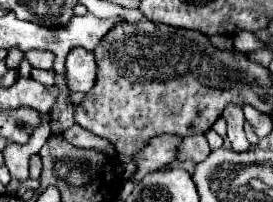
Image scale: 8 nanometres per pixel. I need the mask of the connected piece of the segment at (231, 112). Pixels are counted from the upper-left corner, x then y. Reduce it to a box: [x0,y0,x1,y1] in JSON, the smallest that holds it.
[222,104,250,152]

